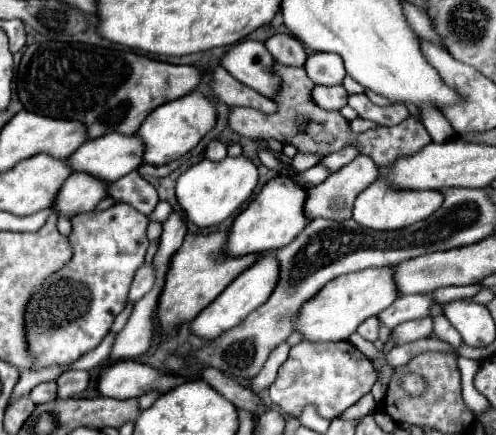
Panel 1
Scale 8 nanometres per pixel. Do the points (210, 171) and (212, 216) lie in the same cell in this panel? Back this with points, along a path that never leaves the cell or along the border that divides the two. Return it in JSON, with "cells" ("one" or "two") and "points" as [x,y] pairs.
{"cells":"one","points":[[211,197]]}

